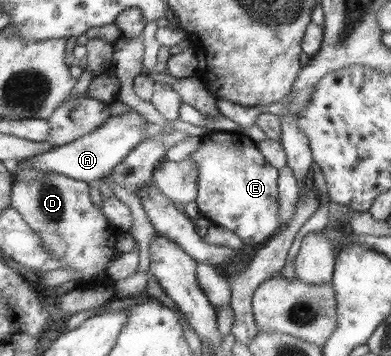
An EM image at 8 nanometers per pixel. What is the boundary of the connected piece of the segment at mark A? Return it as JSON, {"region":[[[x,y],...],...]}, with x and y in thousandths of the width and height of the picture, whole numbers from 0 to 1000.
{"region":[[[345,309],[327,315],[276,331],[253,362],[212,379],[194,396],[79,441],[77,466],[97,483],[153,486],[225,517],[238,508],[256,514],[266,492],[284,486],[289,472],[304,463],[343,413],[366,399],[366,360],[376,354],[376,340]]]}

